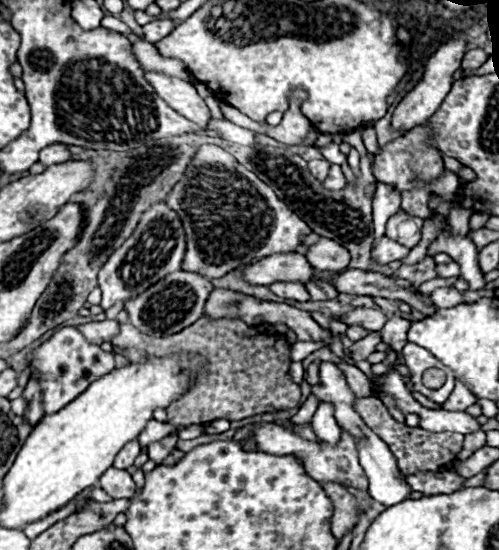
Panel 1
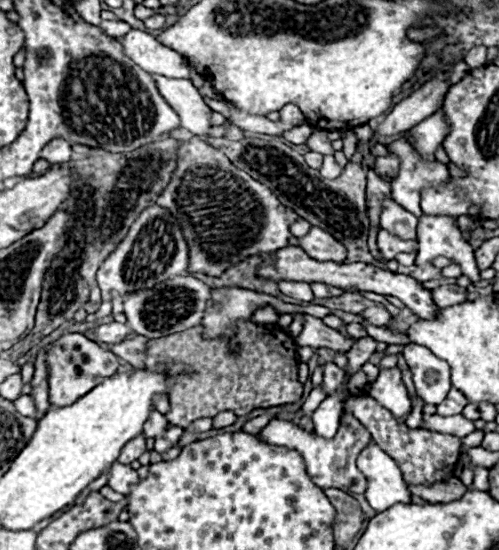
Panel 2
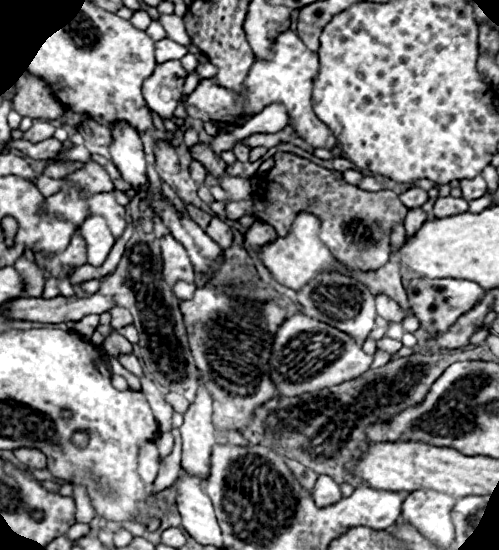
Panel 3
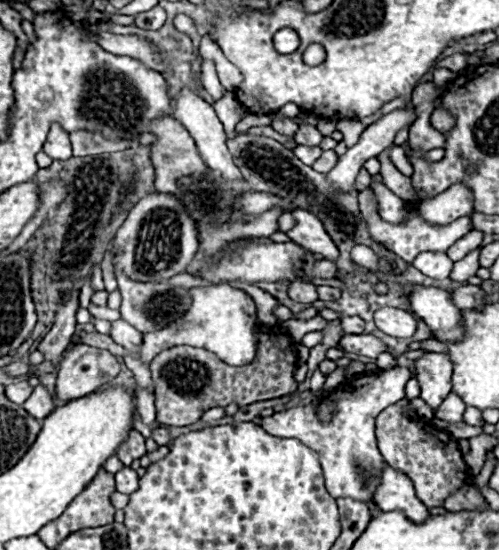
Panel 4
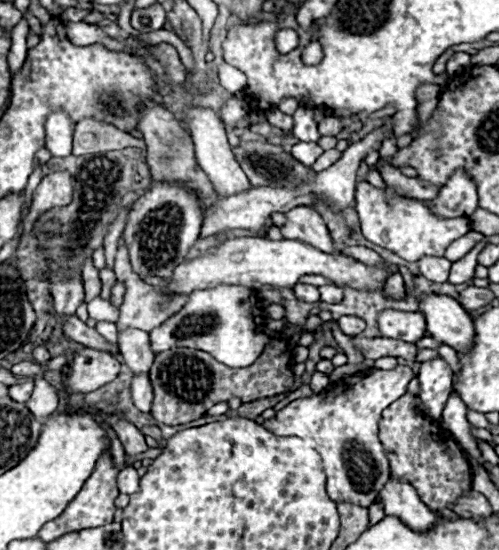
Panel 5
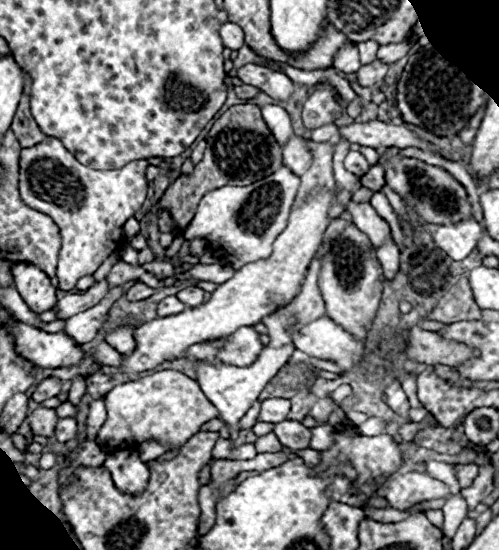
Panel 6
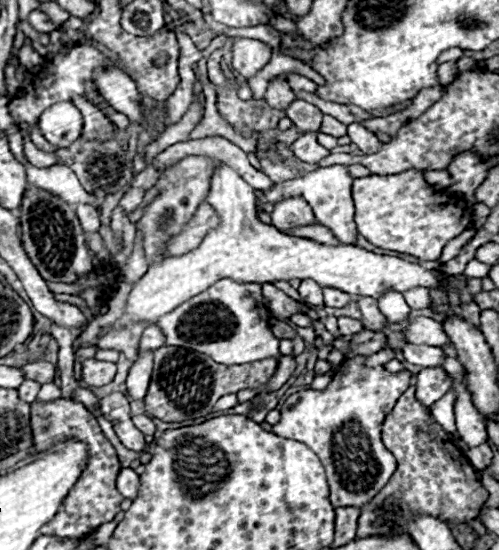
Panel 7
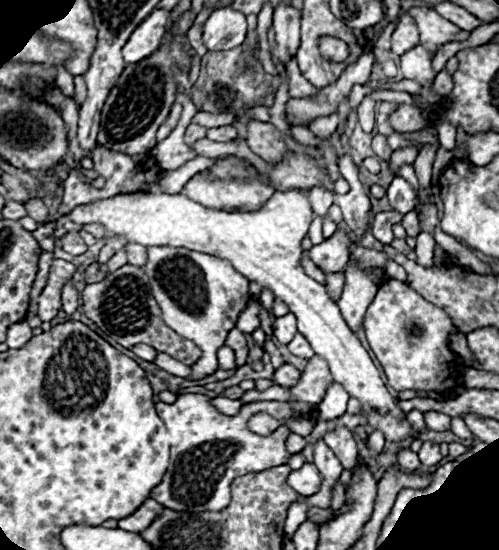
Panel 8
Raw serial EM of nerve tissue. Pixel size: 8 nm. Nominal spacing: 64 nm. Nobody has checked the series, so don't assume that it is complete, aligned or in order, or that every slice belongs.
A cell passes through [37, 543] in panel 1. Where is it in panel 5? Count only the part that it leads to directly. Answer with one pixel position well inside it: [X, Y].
[94, 507]

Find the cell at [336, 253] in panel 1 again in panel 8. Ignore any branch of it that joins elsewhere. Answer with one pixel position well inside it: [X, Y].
[331, 256]

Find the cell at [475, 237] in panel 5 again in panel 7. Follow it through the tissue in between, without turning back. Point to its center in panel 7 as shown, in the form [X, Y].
[459, 242]

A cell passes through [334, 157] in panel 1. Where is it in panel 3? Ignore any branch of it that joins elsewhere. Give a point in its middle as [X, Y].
[115, 344]

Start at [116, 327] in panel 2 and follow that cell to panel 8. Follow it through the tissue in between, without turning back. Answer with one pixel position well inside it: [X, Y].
[136, 256]

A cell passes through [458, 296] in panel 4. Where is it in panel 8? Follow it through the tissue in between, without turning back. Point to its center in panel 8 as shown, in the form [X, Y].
[408, 460]

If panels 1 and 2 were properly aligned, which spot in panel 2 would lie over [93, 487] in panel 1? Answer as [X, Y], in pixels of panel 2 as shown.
[97, 484]

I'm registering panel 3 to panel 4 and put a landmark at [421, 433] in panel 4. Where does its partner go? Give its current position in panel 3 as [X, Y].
[208, 46]

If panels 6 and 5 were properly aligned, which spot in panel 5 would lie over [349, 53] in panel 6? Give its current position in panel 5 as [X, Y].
[41, 400]

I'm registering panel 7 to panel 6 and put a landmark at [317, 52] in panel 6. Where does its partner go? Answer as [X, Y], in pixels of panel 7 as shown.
[66, 419]

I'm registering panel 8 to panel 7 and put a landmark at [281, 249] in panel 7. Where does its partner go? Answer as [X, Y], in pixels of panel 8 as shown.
[294, 279]

